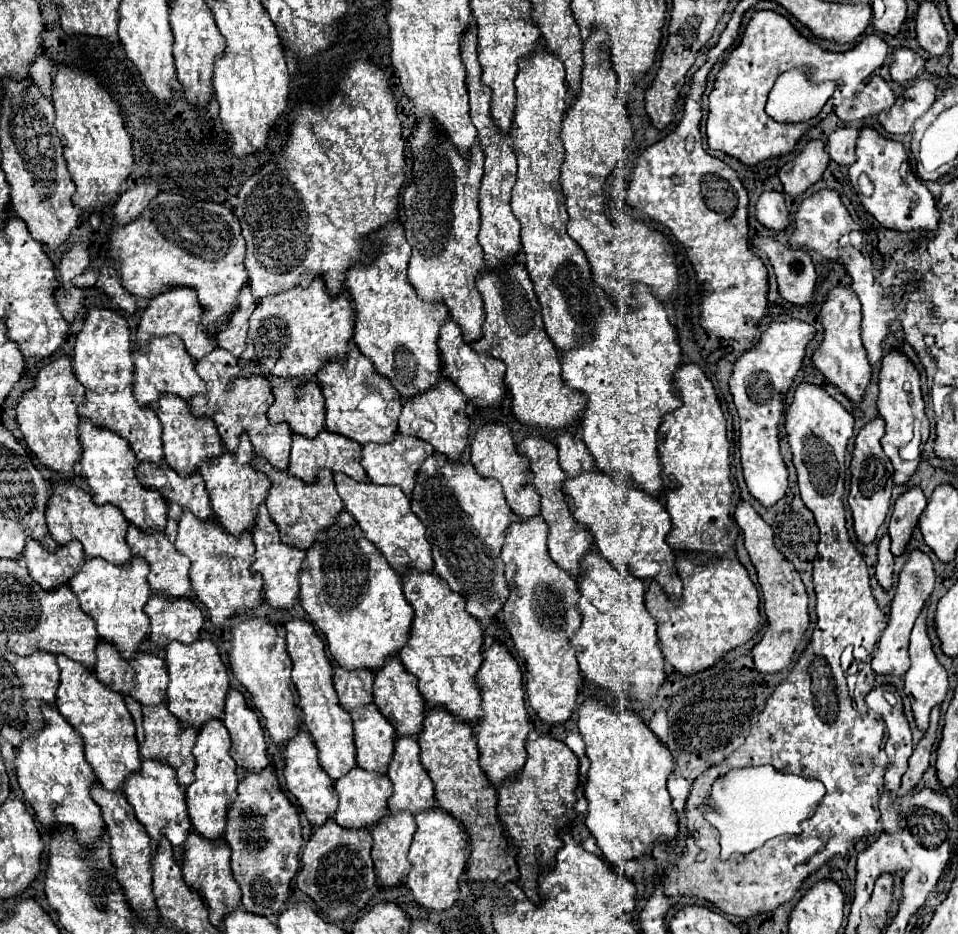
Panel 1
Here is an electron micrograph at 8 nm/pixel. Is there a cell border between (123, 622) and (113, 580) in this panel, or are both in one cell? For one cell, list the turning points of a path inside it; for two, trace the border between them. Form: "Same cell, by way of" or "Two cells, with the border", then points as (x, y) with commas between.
Same cell, by way of (110, 609)

